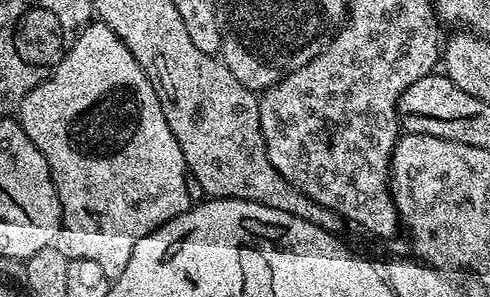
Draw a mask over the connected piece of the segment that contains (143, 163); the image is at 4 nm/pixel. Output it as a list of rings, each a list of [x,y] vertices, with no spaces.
[[[92,21],[75,35],[67,55],[51,75],[18,106],[17,121],[25,136],[37,144],[37,152],[45,156],[45,164],[49,164],[63,213],[57,245],[69,260],[94,260],[105,276],[114,280],[125,272],[137,240],[149,236],[149,232],[181,216],[193,205],[185,156],[181,144],[177,144],[177,136],[165,124],[161,100],[157,100],[153,84],[141,72],[141,64],[133,60],[133,52],[121,44],[104,22]]]

